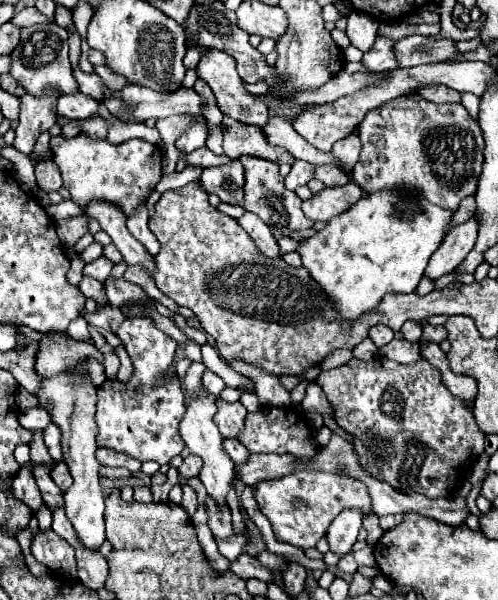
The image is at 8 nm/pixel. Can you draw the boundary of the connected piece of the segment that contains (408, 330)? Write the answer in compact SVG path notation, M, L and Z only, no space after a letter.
M407 320L407 322L403 324L403 328L401 328L401 334L403 334L403 338L409 340L409 342L419 342L423 330L421 330L421 324L419 324L419 322Z

